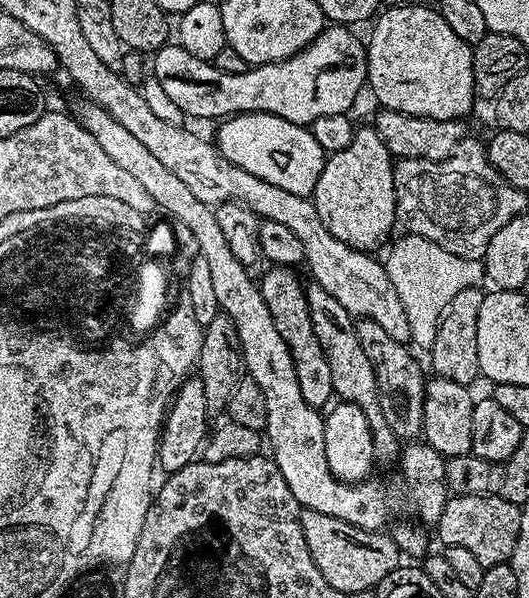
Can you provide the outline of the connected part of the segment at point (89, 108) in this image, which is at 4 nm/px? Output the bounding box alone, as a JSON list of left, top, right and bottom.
[74,101,388,531]

